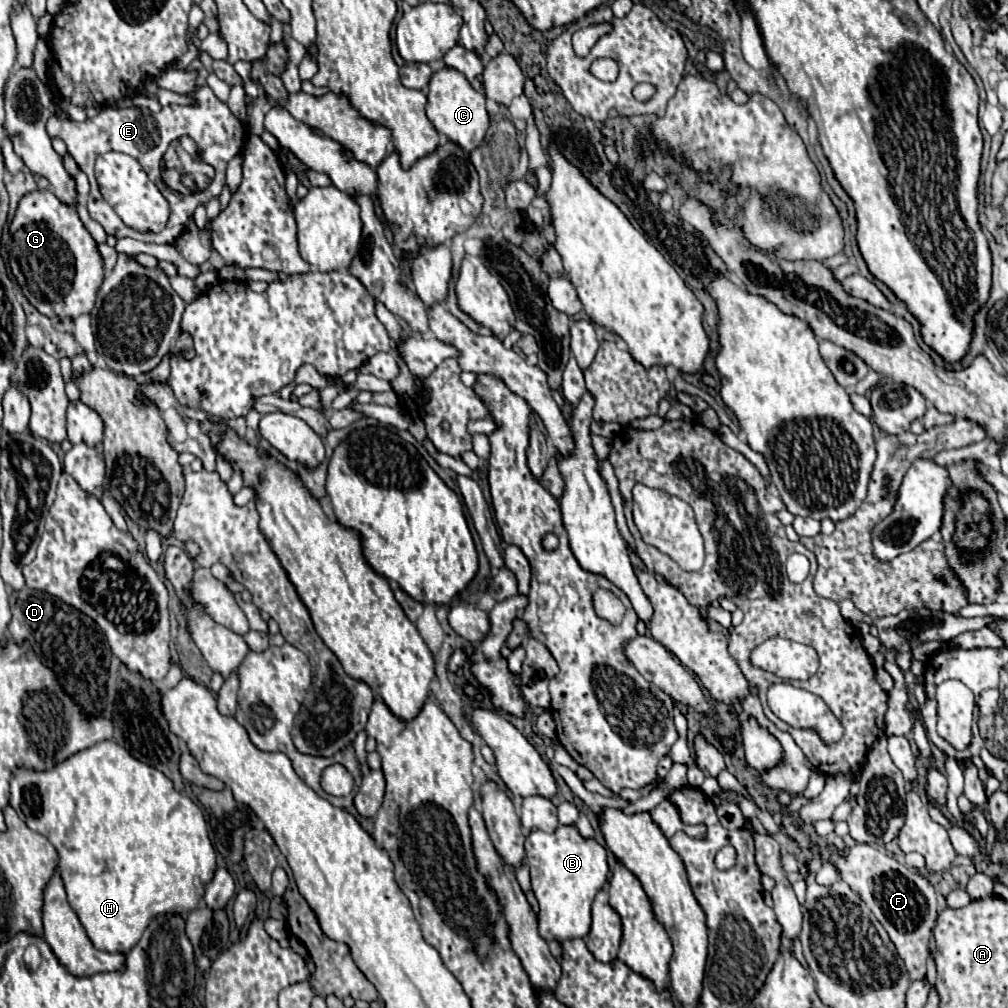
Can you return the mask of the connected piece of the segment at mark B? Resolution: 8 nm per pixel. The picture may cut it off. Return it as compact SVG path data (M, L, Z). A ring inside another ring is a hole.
M558 826L556 832L532 832L526 838L532 890L540 904L540 936L550 942L586 938L590 932L590 908L598 890L606 884L606 850L596 840L586 840L574 826Z

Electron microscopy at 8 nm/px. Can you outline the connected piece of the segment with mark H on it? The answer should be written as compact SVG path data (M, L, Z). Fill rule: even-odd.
M114 740L80 750L44 772L18 766L10 780L10 806L28 828L46 836L56 848L68 902L98 950L126 954L156 914L194 910L216 870L216 854L202 810L188 796L176 792L160 770L138 762Z

